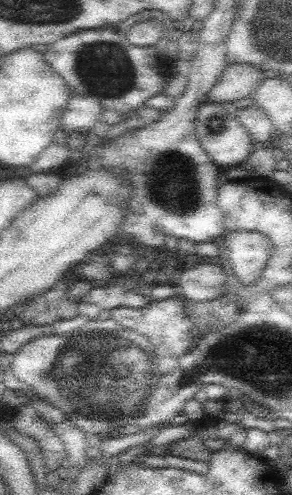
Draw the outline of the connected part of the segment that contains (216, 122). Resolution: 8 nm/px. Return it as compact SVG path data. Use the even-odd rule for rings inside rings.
M204 102L198 110L195 120L195 132L202 148L206 150L210 160L217 166L228 166L244 162L257 145L250 138L250 132L240 124L237 114L228 116L232 108L225 107L221 103Z

